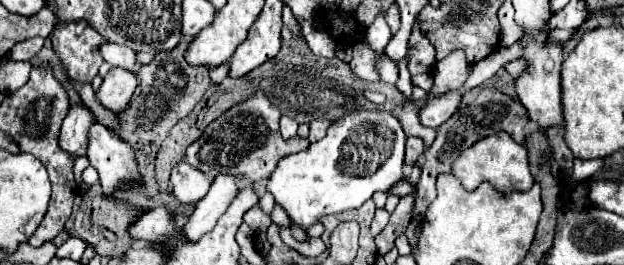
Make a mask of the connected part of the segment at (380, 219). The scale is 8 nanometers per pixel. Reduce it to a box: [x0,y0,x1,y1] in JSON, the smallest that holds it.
[371,209,390,236]

